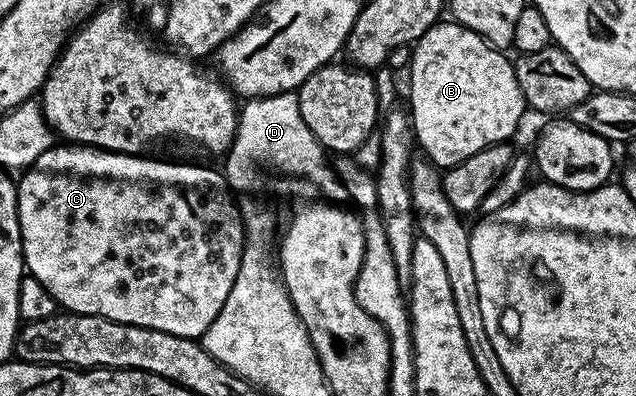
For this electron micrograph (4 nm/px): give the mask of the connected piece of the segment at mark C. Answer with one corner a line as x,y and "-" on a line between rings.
58,144
41,155
31,168
21,173
17,181
18,221
22,235
22,259
29,275
42,283
44,290
65,311
89,316
103,316
112,322
144,326
168,334
198,340
212,326
216,314
224,306
224,298
232,291
232,282
244,259
242,252
243,221
239,217
239,205
223,173
216,167
205,168
202,164
161,164
160,161
133,153
110,152
90,145

